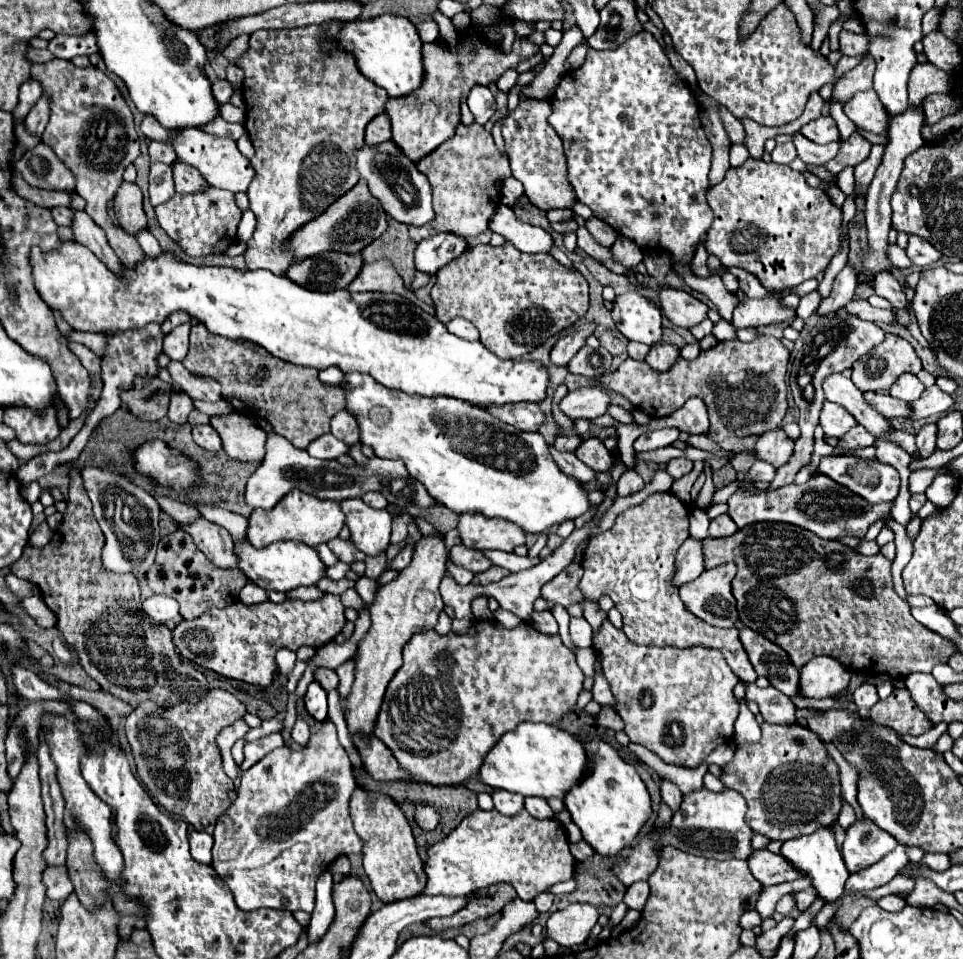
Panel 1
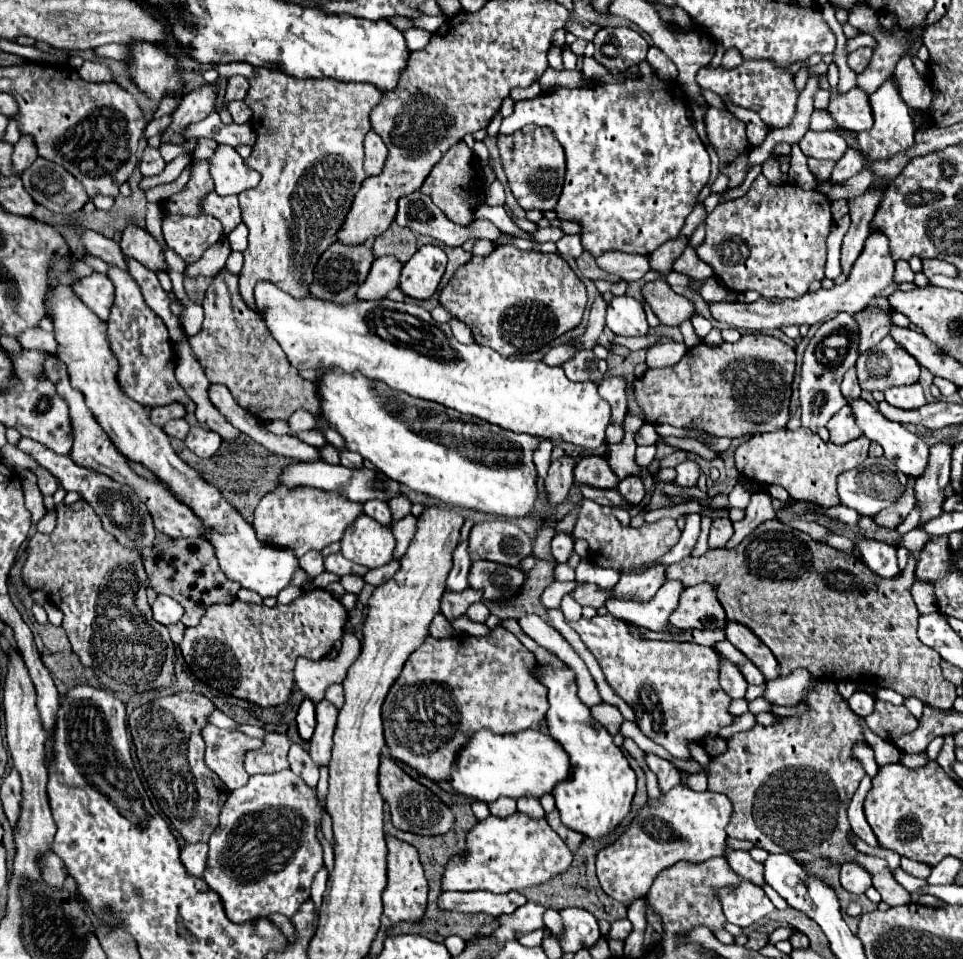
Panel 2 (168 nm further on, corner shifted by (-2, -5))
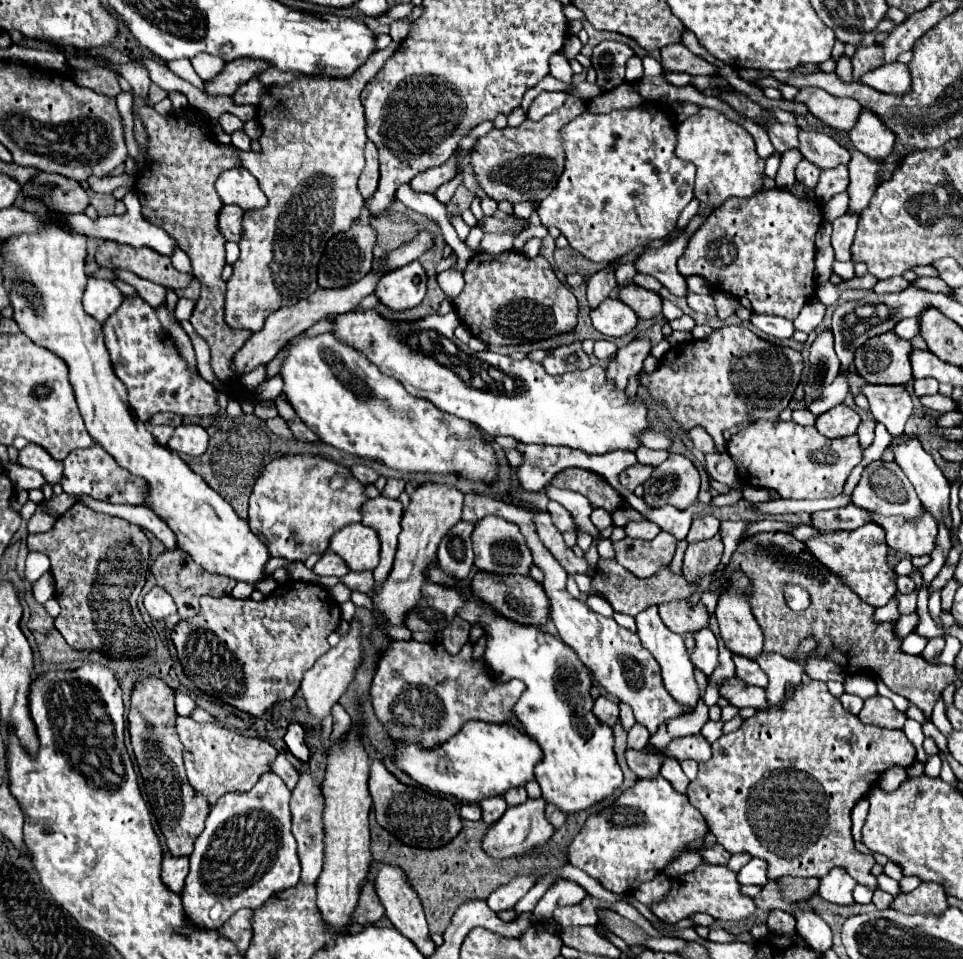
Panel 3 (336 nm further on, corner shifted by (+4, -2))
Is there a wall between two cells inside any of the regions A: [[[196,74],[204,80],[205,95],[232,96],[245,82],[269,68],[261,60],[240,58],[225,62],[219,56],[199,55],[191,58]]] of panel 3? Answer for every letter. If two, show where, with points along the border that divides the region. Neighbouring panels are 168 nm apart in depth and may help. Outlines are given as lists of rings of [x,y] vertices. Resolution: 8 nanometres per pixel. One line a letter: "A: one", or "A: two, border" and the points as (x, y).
A: two, border (225, 62), (216, 75), (204, 81)

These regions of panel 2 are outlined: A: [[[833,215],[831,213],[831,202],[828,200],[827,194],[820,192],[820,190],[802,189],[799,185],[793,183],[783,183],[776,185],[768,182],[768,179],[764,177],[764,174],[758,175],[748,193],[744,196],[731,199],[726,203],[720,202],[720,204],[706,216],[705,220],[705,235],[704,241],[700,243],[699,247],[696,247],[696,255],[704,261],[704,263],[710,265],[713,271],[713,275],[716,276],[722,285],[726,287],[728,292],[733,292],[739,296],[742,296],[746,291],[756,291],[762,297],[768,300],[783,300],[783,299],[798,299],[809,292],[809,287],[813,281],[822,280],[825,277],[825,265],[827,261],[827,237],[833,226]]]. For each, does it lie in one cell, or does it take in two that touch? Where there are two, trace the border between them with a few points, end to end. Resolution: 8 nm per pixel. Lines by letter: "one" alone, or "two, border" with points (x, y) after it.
A: one

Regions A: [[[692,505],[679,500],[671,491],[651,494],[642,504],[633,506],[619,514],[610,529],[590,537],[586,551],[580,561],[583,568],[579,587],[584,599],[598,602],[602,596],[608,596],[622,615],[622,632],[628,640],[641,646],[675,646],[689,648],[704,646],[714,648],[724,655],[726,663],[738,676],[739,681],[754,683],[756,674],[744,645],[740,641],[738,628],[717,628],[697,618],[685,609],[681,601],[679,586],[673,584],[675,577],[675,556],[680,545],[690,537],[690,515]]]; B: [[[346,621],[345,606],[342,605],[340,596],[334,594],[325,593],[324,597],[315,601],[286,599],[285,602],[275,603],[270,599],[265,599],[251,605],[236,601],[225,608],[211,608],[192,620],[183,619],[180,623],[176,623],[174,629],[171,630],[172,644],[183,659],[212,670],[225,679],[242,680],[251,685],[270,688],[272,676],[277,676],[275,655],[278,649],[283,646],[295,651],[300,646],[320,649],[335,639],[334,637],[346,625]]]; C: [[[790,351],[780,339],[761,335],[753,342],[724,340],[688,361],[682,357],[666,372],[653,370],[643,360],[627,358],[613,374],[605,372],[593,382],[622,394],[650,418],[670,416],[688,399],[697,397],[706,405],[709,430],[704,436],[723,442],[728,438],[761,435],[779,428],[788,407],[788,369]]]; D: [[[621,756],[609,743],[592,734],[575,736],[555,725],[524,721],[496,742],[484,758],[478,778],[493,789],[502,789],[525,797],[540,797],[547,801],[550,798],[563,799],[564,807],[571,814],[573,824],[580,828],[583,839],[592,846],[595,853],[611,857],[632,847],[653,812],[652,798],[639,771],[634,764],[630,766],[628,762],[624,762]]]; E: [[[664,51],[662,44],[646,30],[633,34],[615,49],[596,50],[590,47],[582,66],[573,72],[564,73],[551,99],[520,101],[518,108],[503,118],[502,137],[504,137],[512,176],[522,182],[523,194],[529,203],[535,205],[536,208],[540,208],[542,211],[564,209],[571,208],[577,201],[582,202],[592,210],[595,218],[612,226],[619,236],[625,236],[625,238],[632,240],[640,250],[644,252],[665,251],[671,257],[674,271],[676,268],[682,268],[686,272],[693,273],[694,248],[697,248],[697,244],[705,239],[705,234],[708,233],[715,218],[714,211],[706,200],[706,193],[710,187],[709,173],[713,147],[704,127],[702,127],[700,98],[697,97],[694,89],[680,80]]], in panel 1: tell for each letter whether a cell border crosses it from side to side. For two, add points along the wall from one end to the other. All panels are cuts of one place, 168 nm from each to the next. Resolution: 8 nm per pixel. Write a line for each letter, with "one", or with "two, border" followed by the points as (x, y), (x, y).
A: one
B: one
C: one
D: two, border (580, 736), (586, 751), (588, 765), (584, 774), (564, 795), (563, 799)
E: two, border (549, 99), (551, 112), (547, 122), (562, 142), (567, 163), (567, 180), (577, 200)

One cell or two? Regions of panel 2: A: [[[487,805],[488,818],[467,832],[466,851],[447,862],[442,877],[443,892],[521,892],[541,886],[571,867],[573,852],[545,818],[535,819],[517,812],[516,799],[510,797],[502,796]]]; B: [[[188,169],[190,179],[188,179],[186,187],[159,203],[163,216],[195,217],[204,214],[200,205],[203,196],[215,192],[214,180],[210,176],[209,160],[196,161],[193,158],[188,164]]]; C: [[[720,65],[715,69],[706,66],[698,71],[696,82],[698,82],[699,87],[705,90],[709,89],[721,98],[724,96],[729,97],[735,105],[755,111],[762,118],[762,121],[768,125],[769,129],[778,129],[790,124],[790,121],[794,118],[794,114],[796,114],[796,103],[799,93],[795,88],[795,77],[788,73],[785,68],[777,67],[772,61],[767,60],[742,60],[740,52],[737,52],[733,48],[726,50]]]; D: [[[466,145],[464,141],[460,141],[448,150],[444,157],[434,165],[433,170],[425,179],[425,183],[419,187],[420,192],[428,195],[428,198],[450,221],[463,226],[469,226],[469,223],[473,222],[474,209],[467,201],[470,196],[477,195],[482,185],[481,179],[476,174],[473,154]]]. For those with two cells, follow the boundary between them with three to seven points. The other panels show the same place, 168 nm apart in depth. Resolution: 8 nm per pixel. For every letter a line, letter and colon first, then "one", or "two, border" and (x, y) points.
A: two, border (517, 812), (513, 812), (503, 818), (490, 815)
B: one
C: two, border (743, 62), (728, 69), (724, 69), (721, 65)
D: one

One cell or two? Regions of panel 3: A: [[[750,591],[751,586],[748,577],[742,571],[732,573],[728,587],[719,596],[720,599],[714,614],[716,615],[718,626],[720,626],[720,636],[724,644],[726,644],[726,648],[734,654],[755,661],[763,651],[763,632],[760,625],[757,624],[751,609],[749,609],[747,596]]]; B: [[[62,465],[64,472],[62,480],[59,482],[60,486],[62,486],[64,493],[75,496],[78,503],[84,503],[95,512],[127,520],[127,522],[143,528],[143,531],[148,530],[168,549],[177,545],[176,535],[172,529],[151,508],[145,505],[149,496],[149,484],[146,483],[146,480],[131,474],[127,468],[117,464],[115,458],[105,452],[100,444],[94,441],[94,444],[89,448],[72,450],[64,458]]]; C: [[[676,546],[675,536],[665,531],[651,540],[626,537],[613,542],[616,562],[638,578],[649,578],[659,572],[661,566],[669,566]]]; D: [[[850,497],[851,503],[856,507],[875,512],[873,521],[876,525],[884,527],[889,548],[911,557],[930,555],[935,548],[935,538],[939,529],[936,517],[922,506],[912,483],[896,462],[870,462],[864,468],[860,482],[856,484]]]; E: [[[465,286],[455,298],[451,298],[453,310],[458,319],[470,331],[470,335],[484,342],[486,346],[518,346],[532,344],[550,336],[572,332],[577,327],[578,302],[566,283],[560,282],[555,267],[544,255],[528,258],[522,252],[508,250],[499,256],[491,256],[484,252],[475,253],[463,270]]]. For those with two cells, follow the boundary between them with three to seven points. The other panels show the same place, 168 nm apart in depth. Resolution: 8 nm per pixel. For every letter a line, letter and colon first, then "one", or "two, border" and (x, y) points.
A: one
B: two, border (74, 495), (86, 494), (96, 499), (116, 504), (145, 505)
C: one
D: two, border (923, 507), (916, 517), (911, 518), (898, 514), (887, 516), (880, 513), (875, 514)
E: one

